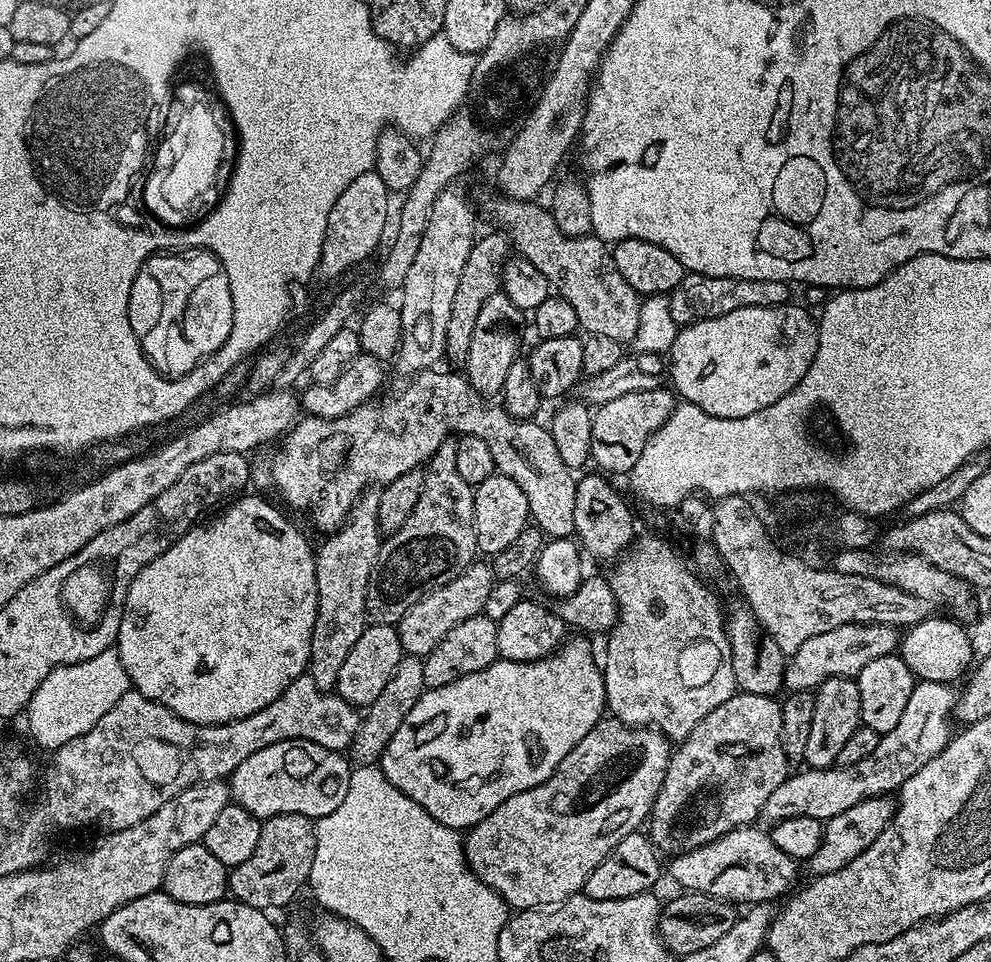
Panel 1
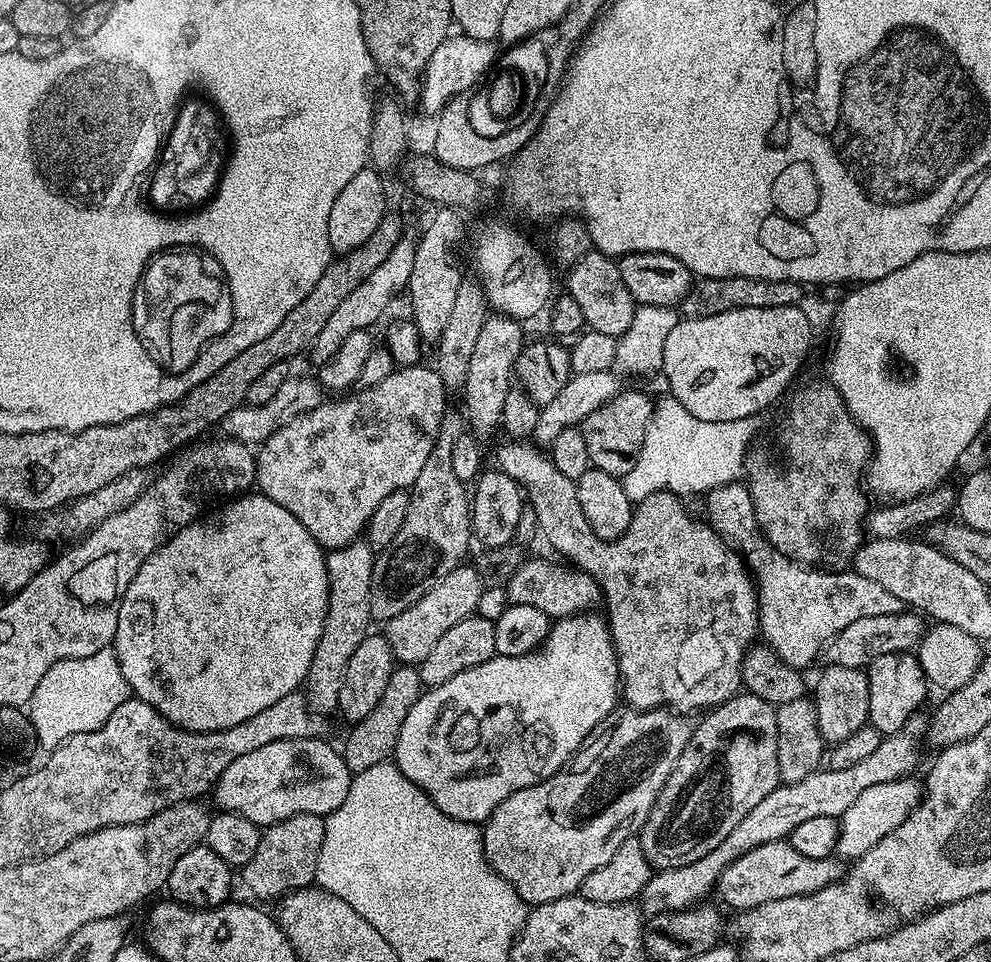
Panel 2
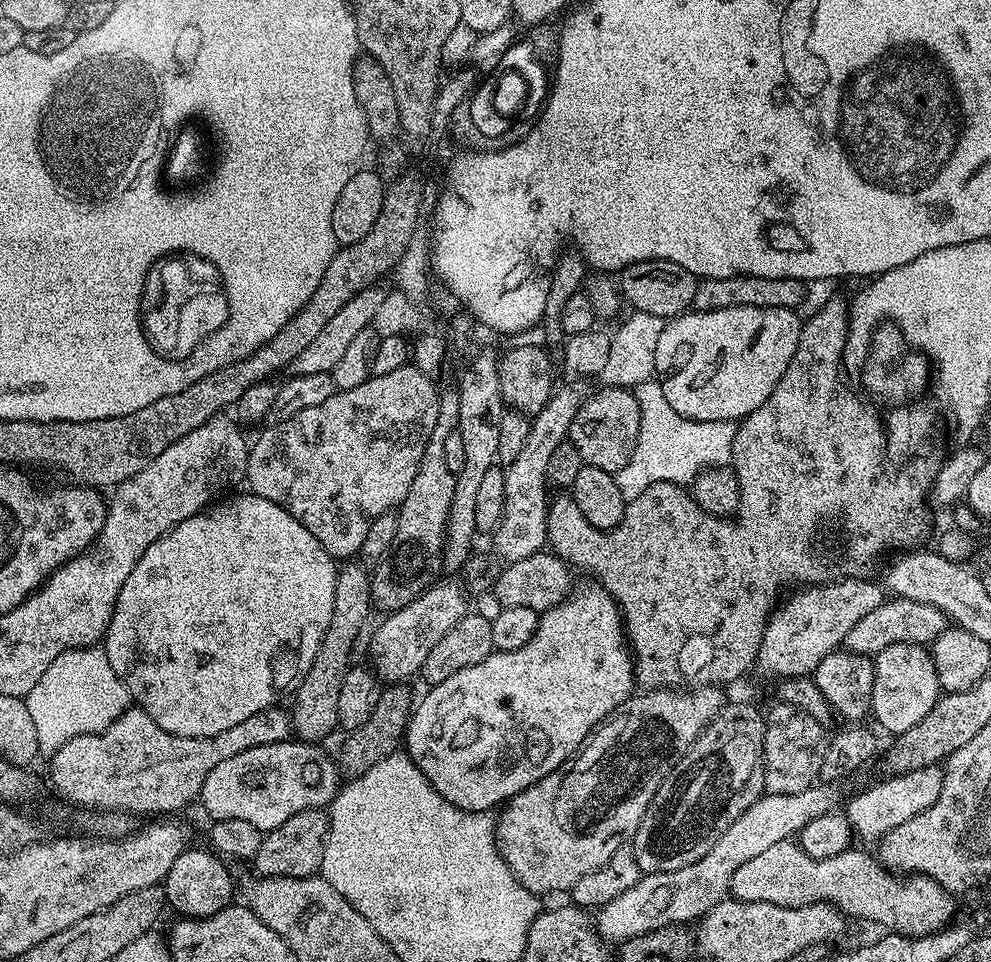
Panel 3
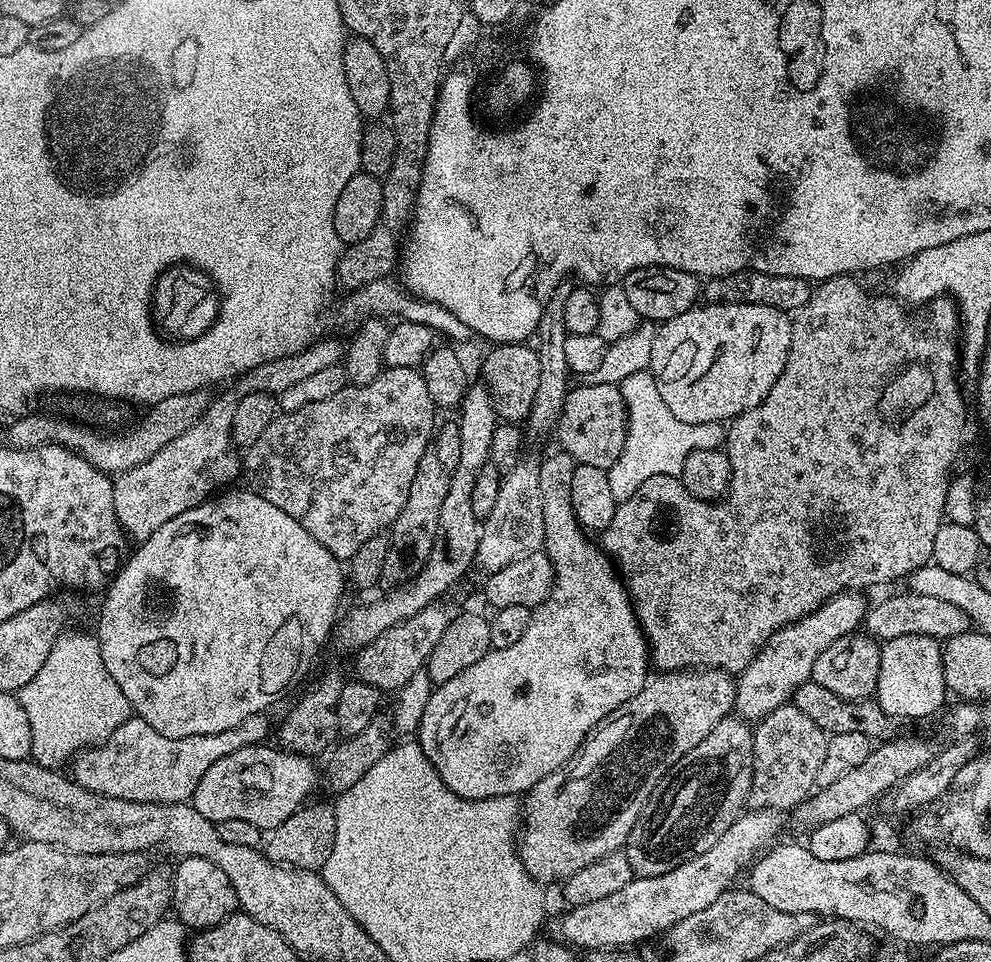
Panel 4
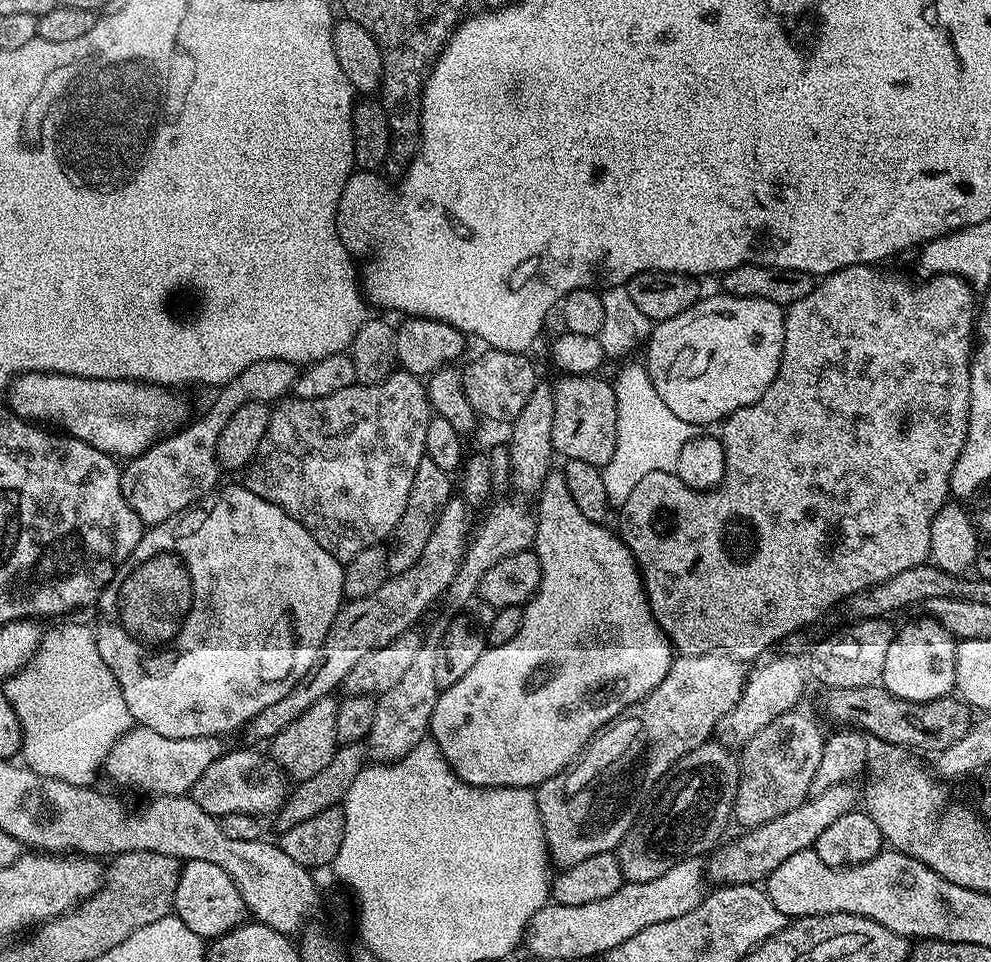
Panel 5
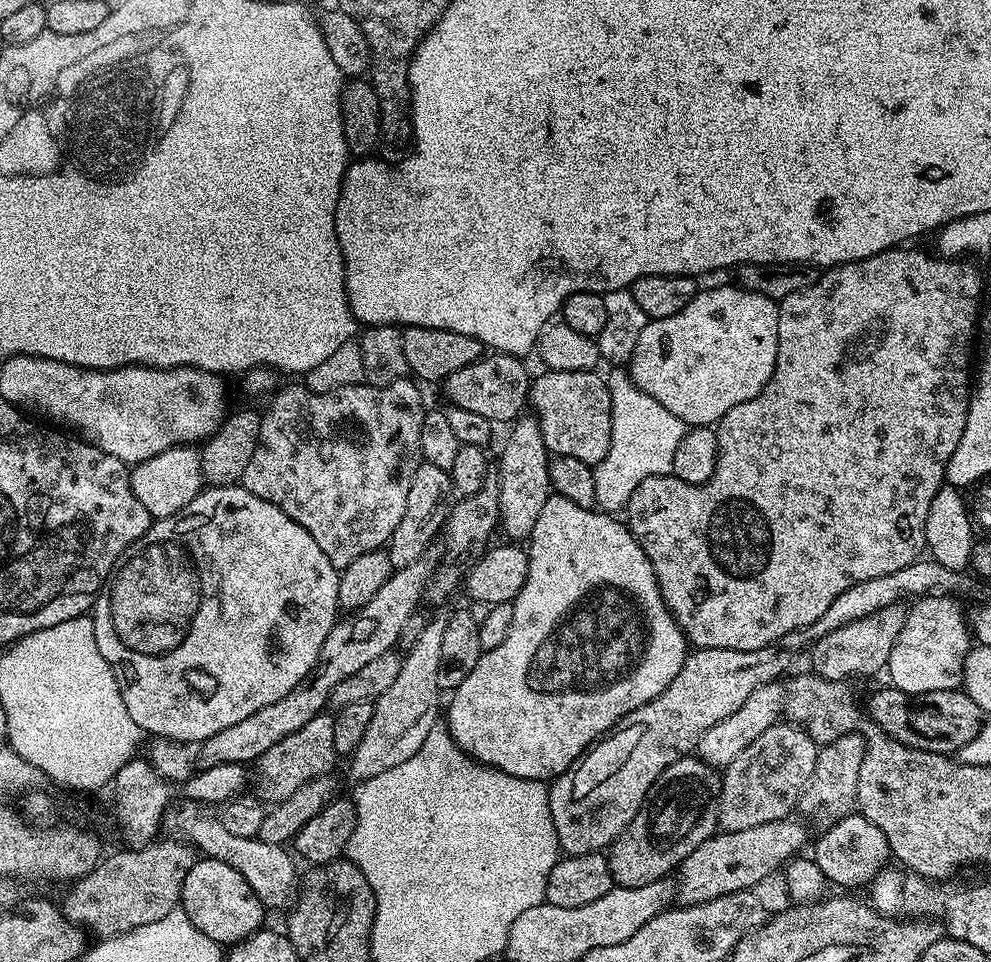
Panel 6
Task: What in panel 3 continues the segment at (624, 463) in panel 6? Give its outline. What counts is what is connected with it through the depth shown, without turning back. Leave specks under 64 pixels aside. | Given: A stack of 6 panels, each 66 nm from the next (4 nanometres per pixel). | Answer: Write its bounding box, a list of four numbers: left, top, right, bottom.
[614,378,736,502]

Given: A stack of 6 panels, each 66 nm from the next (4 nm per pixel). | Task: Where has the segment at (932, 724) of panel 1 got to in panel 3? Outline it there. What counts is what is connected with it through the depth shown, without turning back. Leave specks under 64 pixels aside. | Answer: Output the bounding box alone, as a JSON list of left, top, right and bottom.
[594,782,840,942]

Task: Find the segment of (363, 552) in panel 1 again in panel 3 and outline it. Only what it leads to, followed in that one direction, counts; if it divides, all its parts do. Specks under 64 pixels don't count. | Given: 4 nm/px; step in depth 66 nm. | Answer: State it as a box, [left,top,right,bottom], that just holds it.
[290,562,372,742]

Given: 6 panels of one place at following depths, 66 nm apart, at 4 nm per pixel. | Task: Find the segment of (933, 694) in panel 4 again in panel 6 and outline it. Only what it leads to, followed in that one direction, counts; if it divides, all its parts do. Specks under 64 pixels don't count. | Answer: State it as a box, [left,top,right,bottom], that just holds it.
[886,596,974,696]

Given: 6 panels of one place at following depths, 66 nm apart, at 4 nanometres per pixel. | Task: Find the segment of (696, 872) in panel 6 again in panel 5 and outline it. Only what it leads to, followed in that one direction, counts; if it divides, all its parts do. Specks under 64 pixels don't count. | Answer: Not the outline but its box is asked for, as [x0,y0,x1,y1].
[706,783,858,885]

